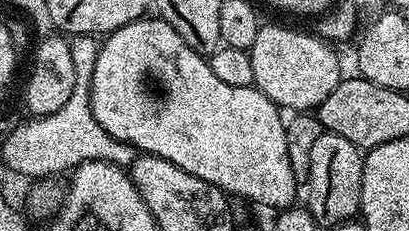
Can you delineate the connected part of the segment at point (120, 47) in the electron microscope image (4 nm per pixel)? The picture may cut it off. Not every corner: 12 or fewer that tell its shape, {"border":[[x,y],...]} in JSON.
{"border":[[160,16],[100,43],[93,119],[288,210],[286,119]]}

